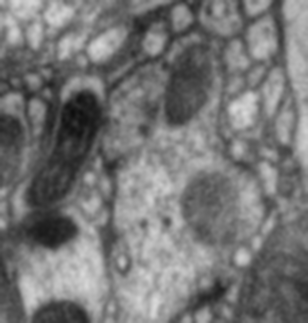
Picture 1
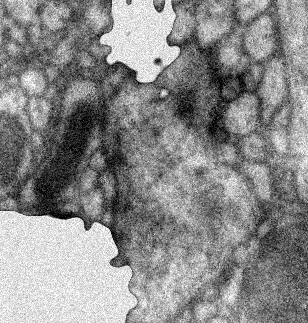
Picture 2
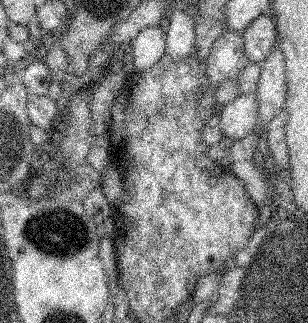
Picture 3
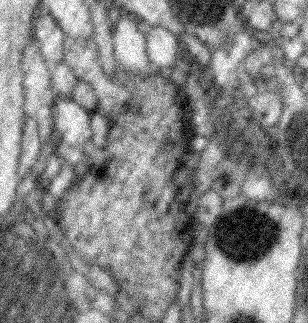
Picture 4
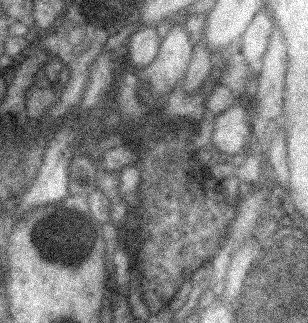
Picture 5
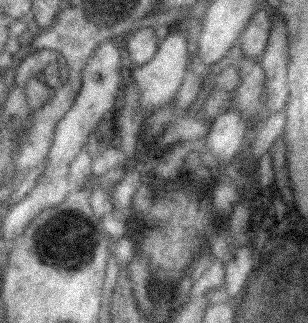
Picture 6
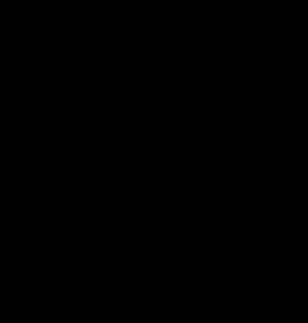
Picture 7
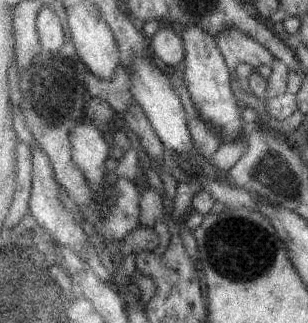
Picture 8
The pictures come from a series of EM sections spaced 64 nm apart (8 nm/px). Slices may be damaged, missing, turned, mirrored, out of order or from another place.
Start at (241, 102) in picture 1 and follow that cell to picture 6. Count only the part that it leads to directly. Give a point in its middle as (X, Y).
(227, 135)

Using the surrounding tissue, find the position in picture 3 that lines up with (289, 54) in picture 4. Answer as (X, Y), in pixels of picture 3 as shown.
(18, 54)

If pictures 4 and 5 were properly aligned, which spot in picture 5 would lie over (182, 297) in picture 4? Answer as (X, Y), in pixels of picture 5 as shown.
(125, 297)

